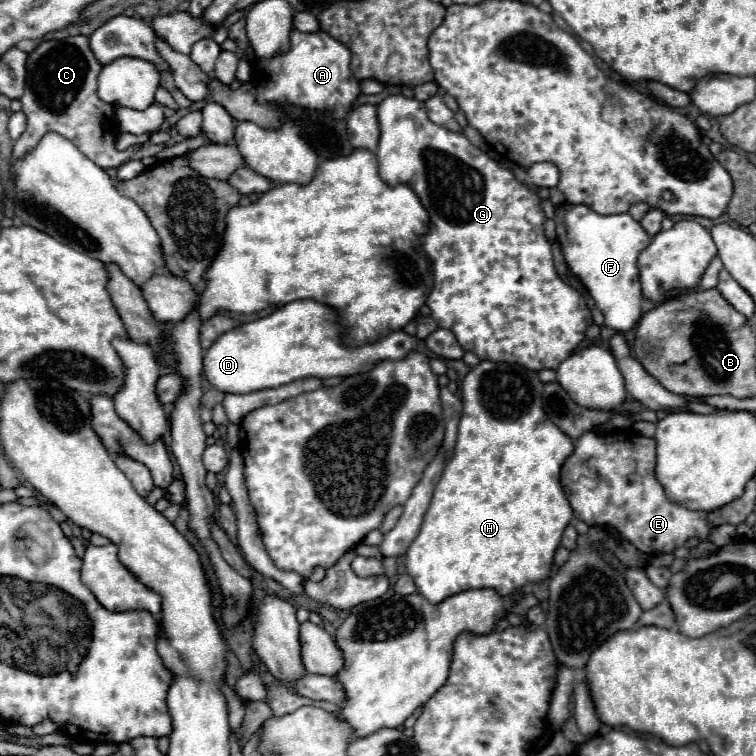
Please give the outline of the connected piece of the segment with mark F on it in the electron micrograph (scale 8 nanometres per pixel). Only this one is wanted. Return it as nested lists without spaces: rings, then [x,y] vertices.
[[[560,204],[556,208],[556,230],[570,270],[588,288],[596,308],[604,314],[604,324],[616,332],[628,332],[642,314],[642,290],[636,260],[650,244],[650,236],[630,214],[602,216],[584,204]]]

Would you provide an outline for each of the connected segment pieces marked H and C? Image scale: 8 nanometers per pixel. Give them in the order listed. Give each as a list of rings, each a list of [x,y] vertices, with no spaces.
[[[480,362],[476,368],[472,368],[466,378],[462,380],[462,418],[458,424],[458,440],[454,446],[454,454],[448,460],[444,474],[434,490],[430,508],[424,516],[424,524],[420,534],[416,536],[416,540],[408,546],[406,550],[406,572],[408,576],[414,580],[418,592],[430,602],[430,604],[438,604],[440,600],[464,592],[464,590],[480,590],[480,588],[492,588],[496,590],[500,596],[512,596],[516,590],[520,590],[522,586],[526,586],[528,582],[542,582],[550,576],[550,568],[552,568],[552,556],[560,544],[562,532],[564,528],[570,524],[570,520],[574,518],[572,508],[568,498],[564,496],[564,490],[560,486],[560,468],[564,464],[564,460],[572,454],[574,442],[568,440],[568,436],[564,436],[564,432],[560,432],[560,428],[556,428],[556,424],[552,424],[552,420],[548,420],[544,416],[542,410],[542,382],[538,380],[538,374],[534,370],[522,368],[522,366],[514,366],[514,364],[496,364],[496,362]]]
[[[70,36],[64,40],[44,40],[34,52],[28,54],[26,88],[20,98],[22,112],[28,118],[28,128],[14,142],[12,160],[24,156],[28,148],[34,148],[36,140],[40,140],[44,132],[58,132],[64,138],[72,140],[76,148],[100,168],[116,168],[128,162],[140,150],[140,144],[130,146],[124,152],[118,152],[114,148],[114,142],[118,136],[114,106],[102,102],[96,96],[96,78],[100,70],[102,70],[102,64],[94,58],[86,36]]]

